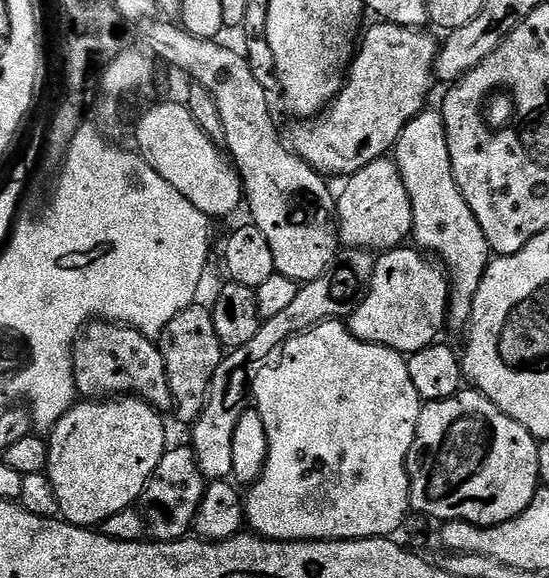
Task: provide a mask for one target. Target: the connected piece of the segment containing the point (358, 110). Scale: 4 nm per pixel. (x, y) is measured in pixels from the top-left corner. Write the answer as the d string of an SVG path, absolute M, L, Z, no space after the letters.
M381 20L375 23L361 35L346 84L337 98L321 116L299 121L290 138L288 134L290 149L323 176L349 176L377 158L387 157L400 140L400 132L427 109L426 93L436 82L434 61L439 43L416 26Z

